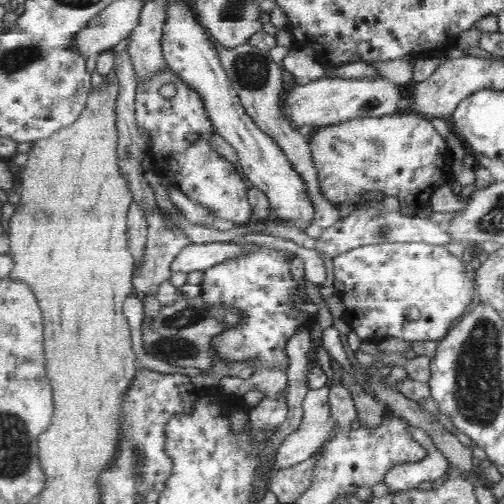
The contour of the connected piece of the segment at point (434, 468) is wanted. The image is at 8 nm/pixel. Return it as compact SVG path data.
M411 427L412 439L418 442L422 456L417 463L396 465L388 470L385 484L390 494L416 489L422 482L438 480L446 474L450 463L437 449L430 436L419 427Z

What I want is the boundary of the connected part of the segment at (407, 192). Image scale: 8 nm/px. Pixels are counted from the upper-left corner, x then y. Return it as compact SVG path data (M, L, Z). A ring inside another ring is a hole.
M405 107L383 117L350 118L315 128L309 147L313 165L316 167L316 184L320 189L320 196L336 209L342 202L349 202L351 208L355 208L366 192L382 192L384 196L396 196L400 201L400 208L419 211L429 206L434 190L455 179L452 173L453 158L446 139L435 129L431 119L419 111Z

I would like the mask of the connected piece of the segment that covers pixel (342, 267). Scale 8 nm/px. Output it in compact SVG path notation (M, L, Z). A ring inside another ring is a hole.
M380 242L359 246L333 258L338 294L346 304L342 319L367 342L379 344L388 337L413 341L444 339L452 322L460 318L476 297L472 275L468 275L462 259L448 252L443 245L425 242Z

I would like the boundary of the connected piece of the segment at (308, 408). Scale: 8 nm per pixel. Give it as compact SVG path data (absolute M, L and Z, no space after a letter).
M326 385L318 390L309 390L304 396L302 422L300 422L299 430L290 434L282 442L282 445L278 448L278 454L275 456L275 466L278 466L278 470L308 460L334 437L334 432L336 432L338 426L332 418L331 408L328 405L328 389L329 385Z

